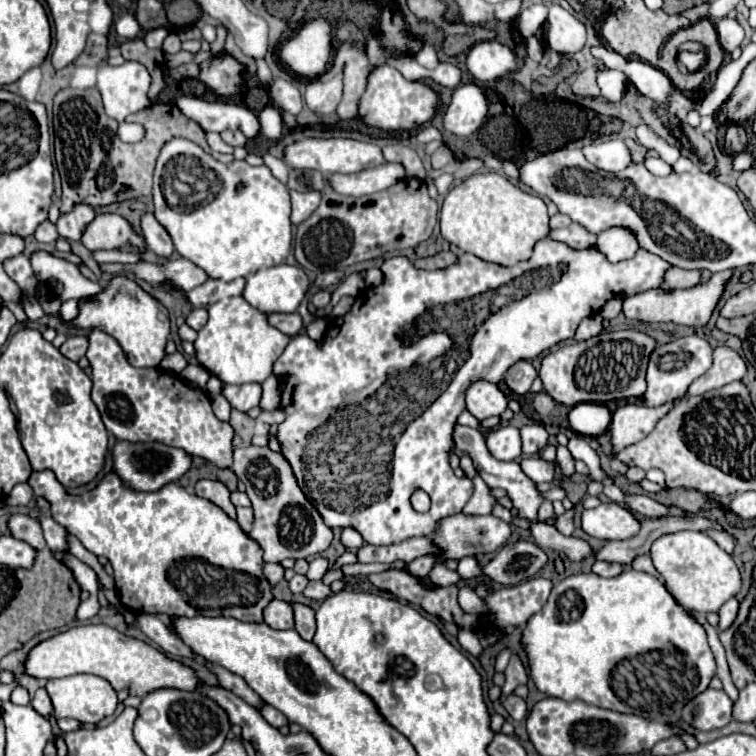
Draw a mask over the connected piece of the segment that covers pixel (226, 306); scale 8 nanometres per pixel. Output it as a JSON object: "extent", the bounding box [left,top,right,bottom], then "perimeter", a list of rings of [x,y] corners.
{"extent":[195,296,289,384],"perimeter":[[[243,296],[223,298],[209,306],[209,320],[197,332],[195,356],[203,368],[221,378],[225,384],[261,384],[271,376],[275,360],[281,356],[289,336],[267,324],[267,316],[245,302]]]}

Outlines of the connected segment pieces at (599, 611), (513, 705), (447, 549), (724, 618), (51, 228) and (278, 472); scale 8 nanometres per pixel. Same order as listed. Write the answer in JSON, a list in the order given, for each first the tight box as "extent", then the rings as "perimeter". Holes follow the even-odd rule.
[{"extent":[521,568,715,720],"perimeter":[[[633,568],[623,570],[615,578],[601,578],[593,572],[573,574],[553,586],[551,596],[541,612],[533,614],[533,618],[529,618],[527,626],[523,628],[521,646],[529,662],[529,678],[543,694],[561,700],[579,698],[599,708],[655,720],[667,720],[669,716],[677,716],[691,698],[695,698],[709,686],[709,680],[715,674],[715,660],[707,644],[707,634],[703,626],[683,612],[683,608],[657,578],[645,572],[637,572]],[[567,590],[575,590],[581,598],[583,608],[577,618],[565,618],[561,614],[559,596],[563,596]]]},{"extent":[503,694,527,720],"perimeter":[[[511,694],[511,696],[503,702],[503,708],[509,712],[509,716],[511,716],[513,720],[523,720],[525,714],[527,714],[525,700],[519,698],[519,696],[515,696],[515,694]]]},{"extent":[405,512,511,578],"perimeter":[[[463,512],[453,514],[449,518],[441,518],[441,522],[437,522],[437,530],[431,536],[431,542],[433,546],[439,548],[439,554],[425,554],[421,558],[415,558],[413,562],[405,564],[405,570],[415,578],[425,578],[437,564],[443,564],[445,560],[459,560],[463,556],[481,556],[481,554],[495,552],[501,546],[505,546],[509,536],[511,536],[509,524],[503,522],[501,518],[495,518],[493,514],[487,516],[473,516]]]},{"extent":[719,598,739,630],"perimeter":[[[735,598],[727,600],[721,606],[721,610],[719,610],[719,630],[727,630],[733,624],[733,620],[737,618],[737,610],[739,610],[739,602]]]},{"extent":[35,220,59,242],"perimeter":[[[49,220],[41,222],[41,226],[37,226],[37,230],[35,230],[35,238],[39,242],[55,242],[59,238],[55,224],[51,224]]]},{"extent":[231,446,333,562],"perimeter":[[[245,446],[233,452],[231,470],[245,484],[247,496],[253,502],[253,530],[247,532],[263,548],[263,562],[281,562],[285,558],[311,558],[327,550],[333,540],[331,528],[325,526],[315,506],[305,498],[291,466],[281,456],[281,452],[271,452],[267,446]]]}]

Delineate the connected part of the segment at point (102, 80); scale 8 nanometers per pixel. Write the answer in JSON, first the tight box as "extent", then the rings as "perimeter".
{"extent":[97,62,151,122],"perimeter":[[[125,62],[121,66],[105,64],[97,70],[97,90],[103,96],[105,114],[117,122],[151,104],[147,98],[149,84],[151,76],[139,62]]]}

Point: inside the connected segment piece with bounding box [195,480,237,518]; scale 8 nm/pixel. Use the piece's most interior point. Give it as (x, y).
(213, 490)

